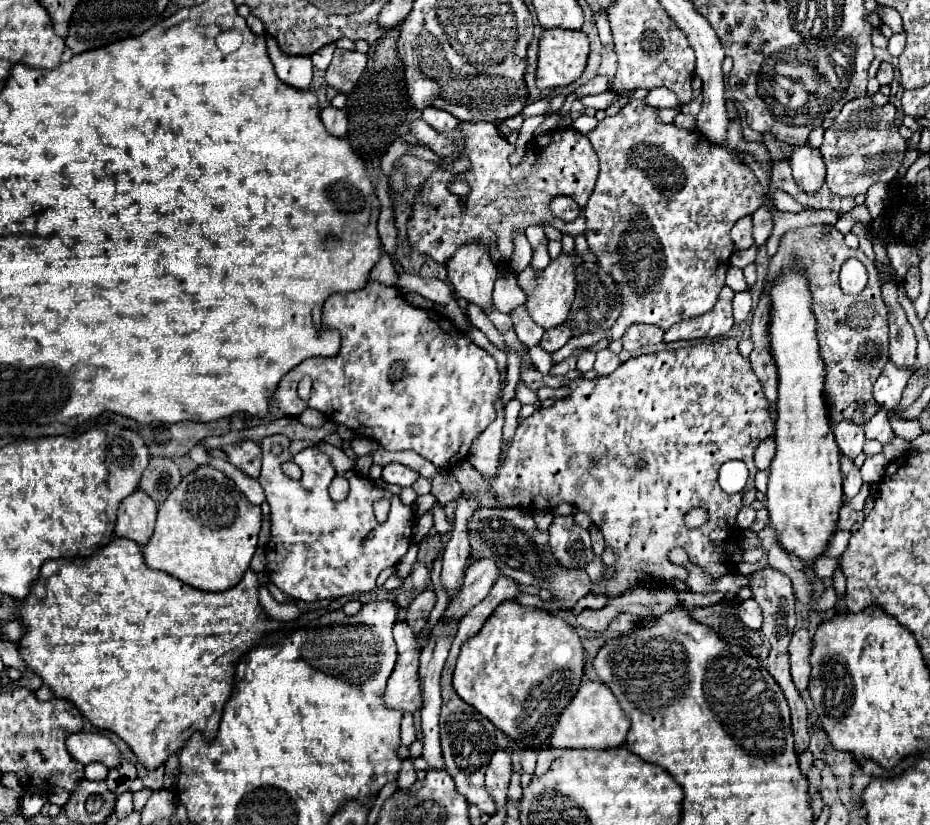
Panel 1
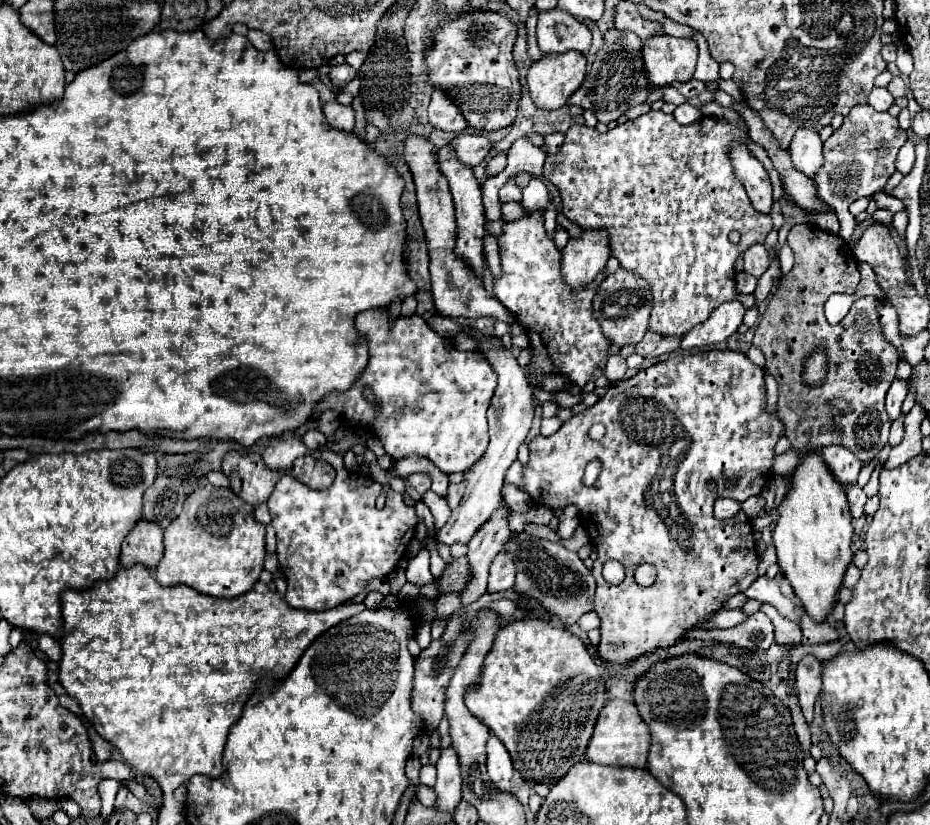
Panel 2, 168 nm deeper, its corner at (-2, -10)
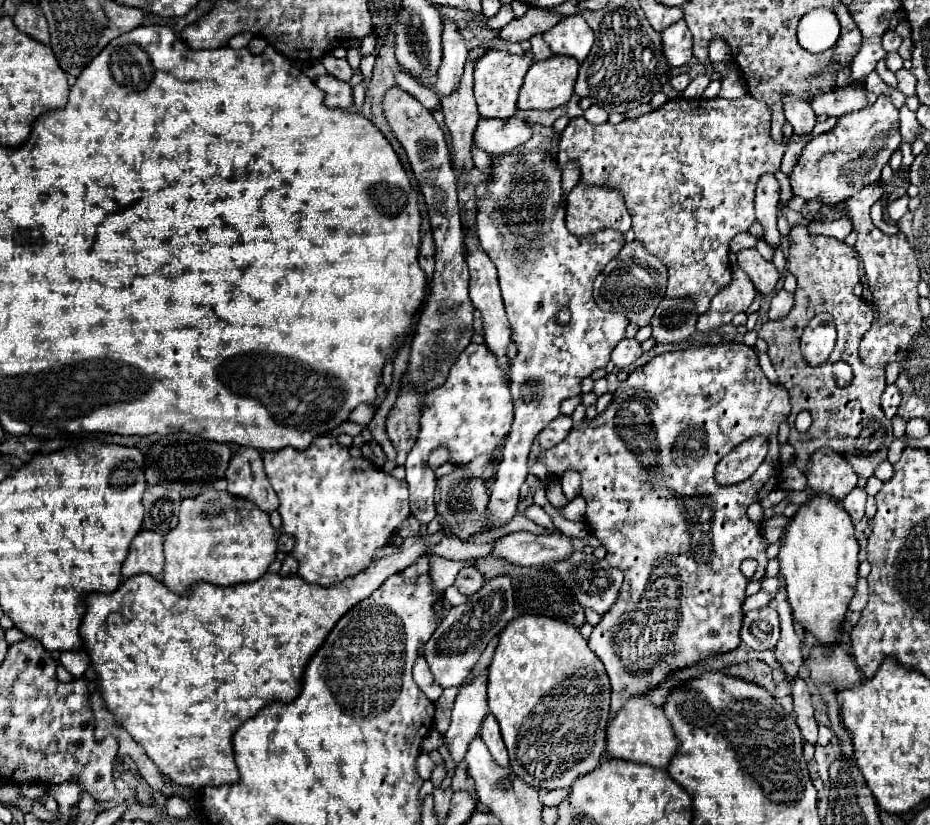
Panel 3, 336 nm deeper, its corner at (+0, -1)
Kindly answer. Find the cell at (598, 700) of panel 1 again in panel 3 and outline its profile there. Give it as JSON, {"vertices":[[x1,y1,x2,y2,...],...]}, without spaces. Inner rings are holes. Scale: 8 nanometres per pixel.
{"vertices":[[632,697,626,705,608,721,606,727,606,753,614,759,624,759,632,763,646,763,652,767,666,767,678,749,678,741,672,733,670,721,664,717,662,709,650,705,644,697]]}

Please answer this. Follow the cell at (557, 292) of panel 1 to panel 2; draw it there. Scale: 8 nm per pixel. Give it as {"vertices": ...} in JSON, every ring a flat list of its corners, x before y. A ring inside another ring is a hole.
{"vertices":[[584,232,580,238,570,238,562,250,562,276,568,286,580,288,586,286,608,262,610,242,604,232]]}

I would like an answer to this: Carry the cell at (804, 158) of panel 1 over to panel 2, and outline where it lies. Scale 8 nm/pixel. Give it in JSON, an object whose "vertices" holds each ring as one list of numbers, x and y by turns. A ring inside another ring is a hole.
{"vertices":[[796,130,790,144,790,154,796,170,804,172,806,176,816,174,824,162,820,136,814,130]]}

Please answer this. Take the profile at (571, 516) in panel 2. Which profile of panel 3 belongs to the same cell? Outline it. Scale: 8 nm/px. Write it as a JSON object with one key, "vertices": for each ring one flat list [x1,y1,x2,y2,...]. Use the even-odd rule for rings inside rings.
{"vertices":[[570,469,570,473,564,473,564,477,560,479,560,485,566,499,574,499,580,493,580,475,574,469]]}

